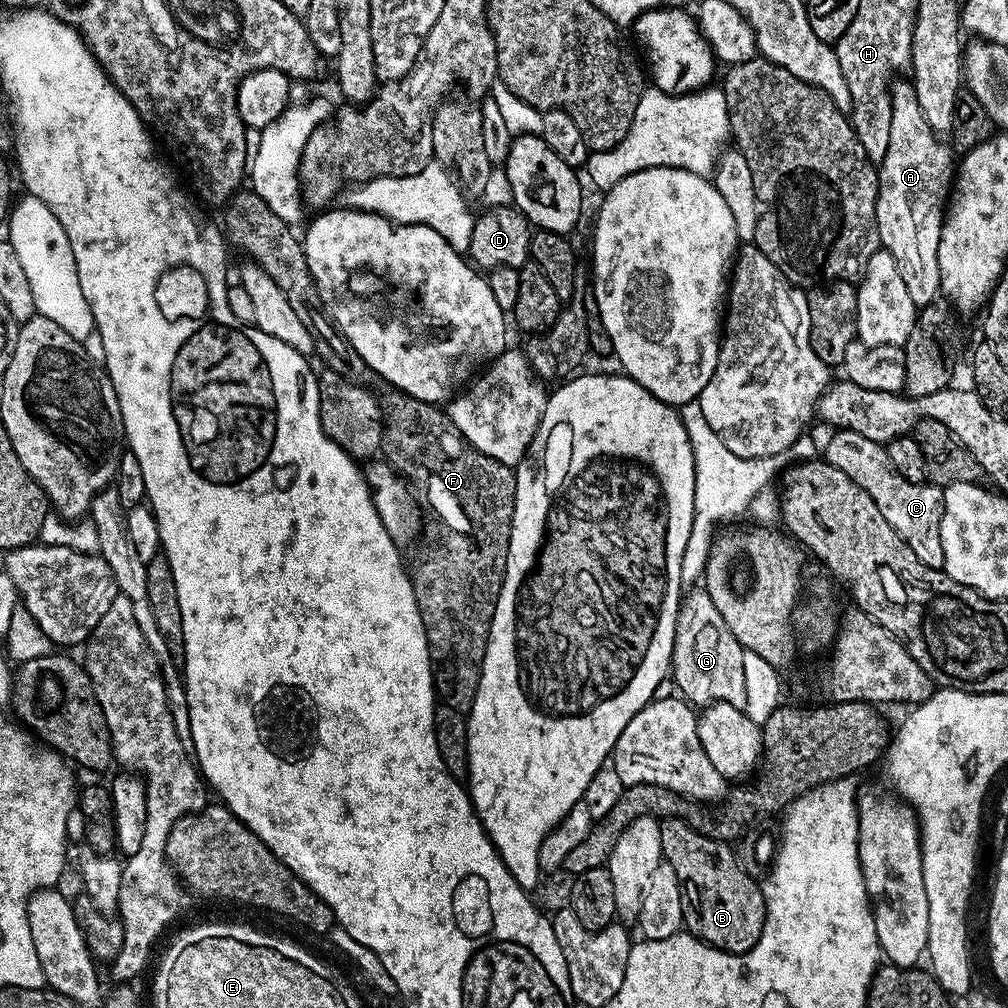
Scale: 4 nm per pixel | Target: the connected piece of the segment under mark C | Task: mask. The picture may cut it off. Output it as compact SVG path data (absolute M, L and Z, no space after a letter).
M836 430L828 440L828 449L822 452L823 459L838 466L842 474L854 478L870 498L882 510L882 518L894 526L894 530L907 542L910 550L918 554L918 558L926 566L943 569L942 538L940 537L940 523L944 513L944 488L931 482L915 484L906 482L890 466L887 447L878 442L870 442L870 438L862 438L862 434Z

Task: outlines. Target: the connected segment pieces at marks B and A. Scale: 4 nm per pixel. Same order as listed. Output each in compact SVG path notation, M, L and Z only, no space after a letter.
M670 816L660 820L660 851L663 863L674 866L682 894L684 928L711 948L746 952L764 933L766 902L757 877L746 874L731 843L715 840L694 830L685 820Z
M897 79L891 85L892 113L890 114L890 146L886 158L878 165L880 189L876 199L876 221L883 251L894 254L898 262L898 274L906 282L910 298L917 306L931 304L941 295L940 275L938 274L938 242L944 225L946 205L950 199L950 189L954 184L954 153L947 143L926 122L922 106L918 106L916 92L907 79Z

